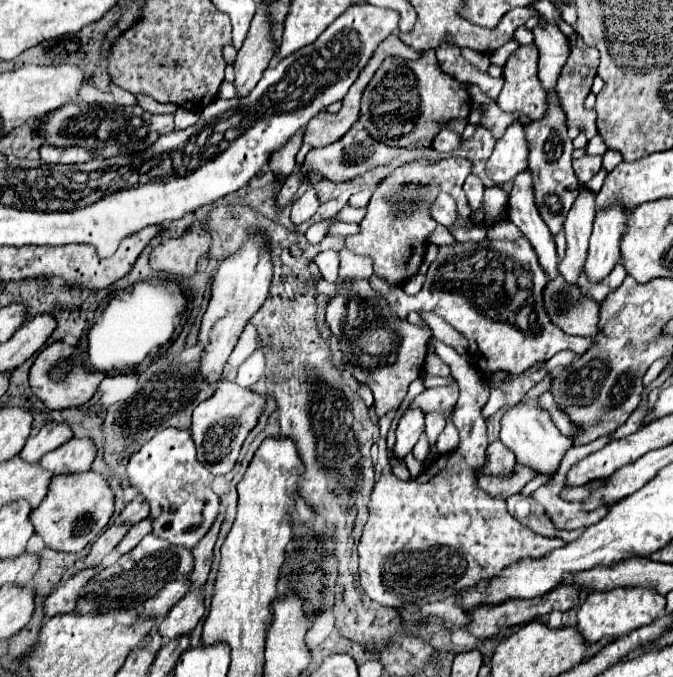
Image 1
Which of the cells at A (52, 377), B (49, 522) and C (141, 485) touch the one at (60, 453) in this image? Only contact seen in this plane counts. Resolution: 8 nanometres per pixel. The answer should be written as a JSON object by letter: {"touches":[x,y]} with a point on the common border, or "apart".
{"A":"apart","B":{"touches":[72,472]},"C":"apart"}

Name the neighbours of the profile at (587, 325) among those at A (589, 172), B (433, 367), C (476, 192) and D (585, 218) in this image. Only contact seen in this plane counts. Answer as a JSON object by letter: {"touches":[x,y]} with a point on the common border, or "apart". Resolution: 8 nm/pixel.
{"A":"apart","B":"apart","C":"apart","D":{"touches":[566,281]}}

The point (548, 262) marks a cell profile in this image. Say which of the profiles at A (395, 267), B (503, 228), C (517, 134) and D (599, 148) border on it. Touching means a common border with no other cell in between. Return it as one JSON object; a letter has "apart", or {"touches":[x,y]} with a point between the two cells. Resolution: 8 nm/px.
{"A":{"touches":[508,204]},"B":{"touches":[516,226]},"C":{"touches":[518,173]},"D":"apart"}

